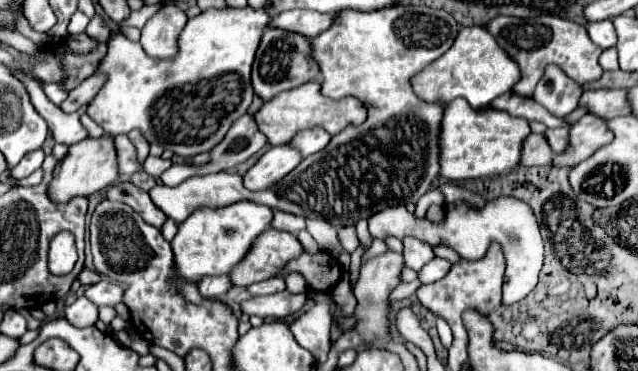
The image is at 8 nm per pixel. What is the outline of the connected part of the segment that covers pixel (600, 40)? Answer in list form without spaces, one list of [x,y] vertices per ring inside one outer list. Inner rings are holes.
[[[602,20],[602,22],[592,22],[588,26],[588,34],[592,38],[592,42],[596,46],[600,46],[602,50],[608,50],[612,46],[616,46],[618,42],[618,34],[616,34],[616,28],[612,24],[612,20]]]

